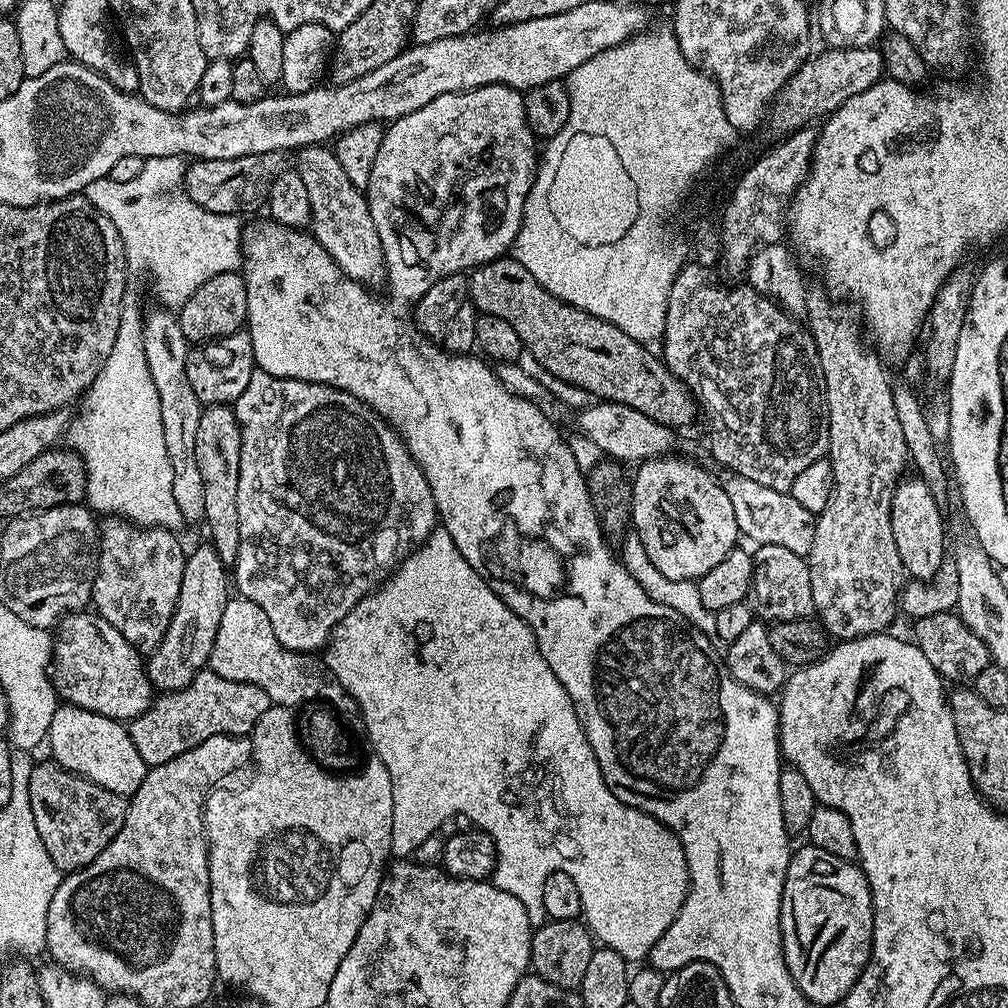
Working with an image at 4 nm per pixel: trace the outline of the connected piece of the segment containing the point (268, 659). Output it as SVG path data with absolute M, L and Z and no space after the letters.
M243 598L229 599L226 610L222 610L222 620L218 622L218 632L214 634L207 667L222 678L246 682L266 690L276 706L307 705L320 698L318 696L330 685L321 657L283 648L278 638L274 638L274 630L266 614L262 614L262 606L254 606L254 602Z

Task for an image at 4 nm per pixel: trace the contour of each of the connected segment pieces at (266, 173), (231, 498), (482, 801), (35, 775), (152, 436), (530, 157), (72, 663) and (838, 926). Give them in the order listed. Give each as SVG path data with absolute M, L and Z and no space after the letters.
M267 152L266 154L250 154L242 158L222 158L221 160L197 160L193 159L192 164L184 172L182 179L183 188L188 191L188 197L194 202L198 202L198 206L202 206L202 210L210 210L219 216L235 216L239 217L240 212L248 212L251 208L256 208L265 203L268 198L268 191L274 182L274 178L282 171L281 153Z
M210 404L198 418L198 438L194 438L194 454L198 454L198 470L202 470L202 482L206 492L206 510L203 523L212 531L210 543L222 558L225 566L236 562L238 552L238 470L240 469L240 427L236 413L227 404Z
M443 526L433 528L419 548L400 561L375 592L363 596L358 606L354 606L354 610L350 610L350 614L336 624L326 645L327 652L326 668L331 679L335 683L337 680L348 691L349 698L360 707L368 740L376 751L373 752L375 759L382 761L386 770L390 770L394 790L393 857L411 857L416 854L412 852L418 851L431 838L432 832L439 830L440 824L446 823L451 816L465 816L472 823L470 825L487 833L496 846L496 864L490 877L491 883L506 890L506 894L514 894L514 898L526 906L526 914L532 925L539 926L546 920L542 906L542 882L546 882L552 872L565 872L578 885L578 894L582 897L582 920L593 937L603 947L622 954L624 960L647 961L649 950L654 942L658 942L658 938L662 938L662 934L666 934L688 893L688 863L680 837L650 814L622 802L608 789L608 781L602 778L600 763L598 758L594 758L594 750L590 750L590 742L574 710L570 694L566 694L562 682L558 682L554 670L550 670L546 658L542 658L542 650L530 626L518 618L518 614L514 614L514 610L510 610L506 602L502 602L502 598L490 590L488 581L480 577L478 570L474 570L474 566L462 558L458 546L454 546L454 538L450 538Z
M45 758L41 764L40 761L33 763L30 770L29 806L34 812L34 823L41 835L43 845L46 846L47 853L54 860L54 865L60 868L61 873L67 874L76 872L90 862L94 862L94 858L98 858L98 854L102 854L102 850L106 850L106 846L110 846L110 842L118 834L118 830L122 830L128 800L98 786L92 780L88 780L76 772L66 771L55 760Z
M132 298L124 301L114 350L110 350L110 358L106 358L102 370L98 370L80 406L80 412L78 408L68 427L66 440L86 466L87 507L93 513L119 516L129 524L139 524L141 528L179 529L178 526L181 527L185 521L178 510L178 502L174 502L174 470L170 470L170 454L166 454L158 390L154 390L154 378L150 378L150 366L146 366L142 312L136 309Z
M491 84L476 88L473 92L455 92L442 94L442 98L434 98L434 102L426 102L422 110L414 110L414 114L406 114L402 118L391 121L385 127L382 146L378 150L378 158L374 158L374 166L370 170L370 182L366 189L370 214L374 218L374 226L378 226L378 234L382 238L384 261L388 267L386 288L400 304L411 305L419 300L434 282L455 272L464 272L488 264L492 260L501 259L516 241L516 235L522 222L522 214L526 206L526 198L532 189L536 177L538 163L538 138L530 130L526 122L524 97L517 89L507 88L504 84Z
M95 611L71 612L65 616L54 629L54 643L52 646L52 663L50 669L52 685L56 695L65 704L73 704L82 710L90 710L94 714L102 714L111 720L131 722L136 716L141 716L154 699L154 689L150 678L146 660L141 653L106 618L97 616Z
M811 846L797 847L793 858L786 868L786 882L782 890L782 902L780 903L780 937L784 943L784 957L786 958L786 966L790 970L790 974L794 978L794 982L802 990L802 994L808 999L809 1005L835 1004L845 996L846 993L854 986L854 982L858 982L864 976L864 967L872 953L872 931L874 930L874 910L872 909L872 891L868 885L868 879L864 873L864 869L859 863L851 860L843 860L834 854L826 854L826 850L821 848L813 848Z

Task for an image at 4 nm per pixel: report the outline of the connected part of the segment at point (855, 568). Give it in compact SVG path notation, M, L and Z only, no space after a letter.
M813 287L806 298L806 306L808 307L806 326L812 333L816 349L820 351L820 365L824 371L824 389L826 390L826 402L828 403L828 429L830 430L826 459L832 463L832 497L828 503L828 508L822 510L816 516L814 546L808 551L806 559L808 561L808 569L810 570L810 590L814 590L815 615L818 617L819 623L823 624L824 631L828 633L829 637L842 641L854 640L858 636L871 636L883 633L885 630L891 629L888 627L891 626L892 619L898 616L897 608L900 589L906 583L906 573L902 558L898 558L898 546L894 546L894 530L890 526L890 510L892 509L892 495L896 485L900 483L905 475L904 467L909 467L910 457L908 447L906 446L906 438L902 436L902 425L898 422L898 413L894 410L893 385L891 383L888 384L888 376L884 373L885 361L875 351L869 350L867 352L864 349L865 337L862 335L862 324L858 319L857 313L855 311L852 313L847 308L847 306L849 307L847 303L837 302L831 295L829 296L822 289Z

